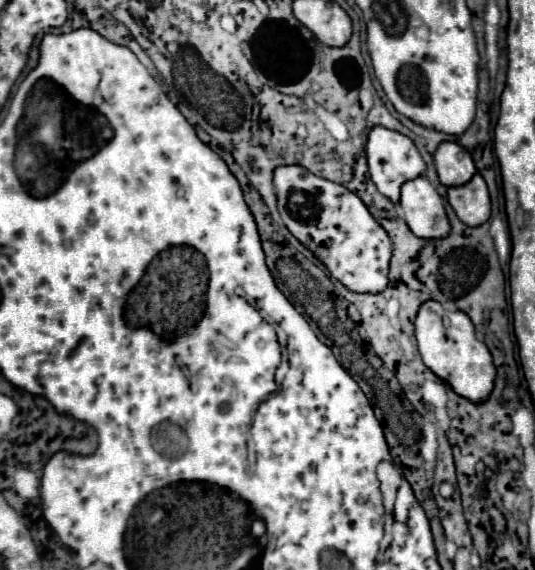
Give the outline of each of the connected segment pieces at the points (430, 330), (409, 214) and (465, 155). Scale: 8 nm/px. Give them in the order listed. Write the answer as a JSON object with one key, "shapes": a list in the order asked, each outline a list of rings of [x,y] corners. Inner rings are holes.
{"shapes":[[[[429,300],[419,308],[415,320],[415,336],[419,342],[419,354],[425,366],[443,382],[447,382],[453,392],[467,398],[469,402],[485,402],[493,390],[495,368],[491,354],[483,342],[475,338],[475,328],[465,312],[447,312],[441,304]]],[[[425,176],[409,180],[401,186],[399,210],[401,218],[417,238],[439,240],[451,230],[443,200]]],[[[441,142],[435,152],[435,168],[441,184],[461,186],[467,184],[477,172],[471,154],[457,142]]]]}

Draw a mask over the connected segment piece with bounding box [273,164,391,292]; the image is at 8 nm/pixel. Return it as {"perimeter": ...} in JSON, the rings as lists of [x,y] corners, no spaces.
{"perimeter":[[[299,164],[277,166],[273,170],[273,184],[283,224],[327,266],[333,278],[353,292],[381,292],[381,288],[387,288],[391,240],[373,216],[369,216],[357,194],[311,174]]]}

